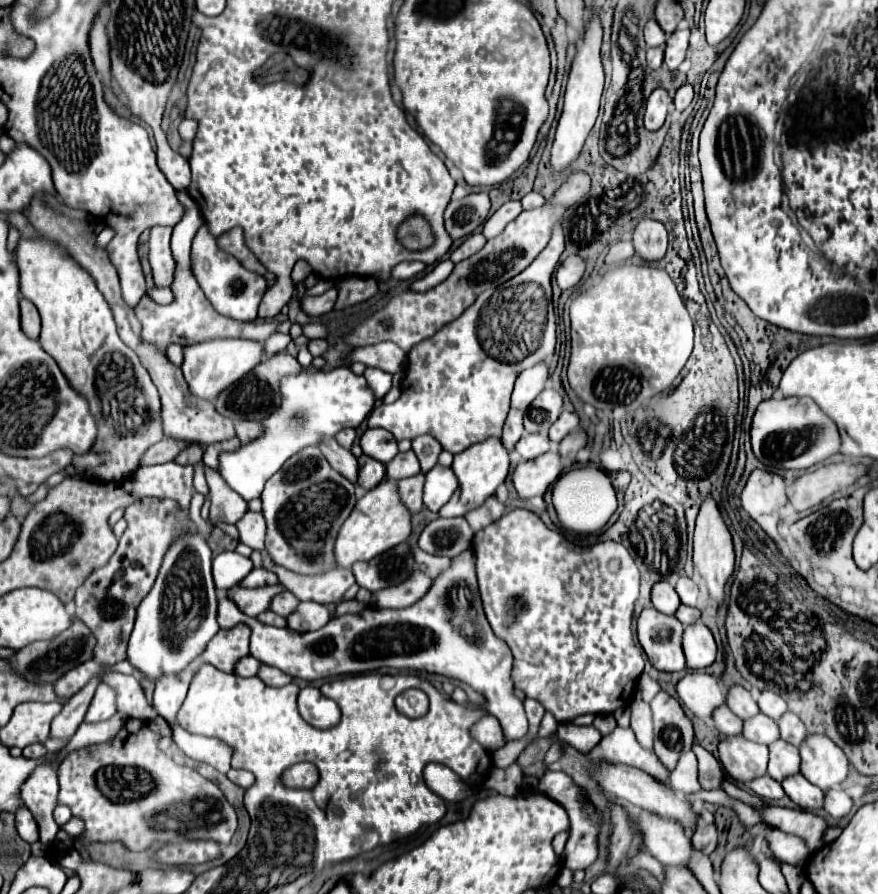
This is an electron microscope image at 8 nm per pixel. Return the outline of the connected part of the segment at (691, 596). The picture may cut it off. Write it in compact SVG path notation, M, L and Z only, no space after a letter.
M679 576L677 584L675 584L675 590L677 590L677 594L679 594L679 598L681 598L683 604L687 604L687 606L699 606L701 592L699 592L697 584L691 578Z

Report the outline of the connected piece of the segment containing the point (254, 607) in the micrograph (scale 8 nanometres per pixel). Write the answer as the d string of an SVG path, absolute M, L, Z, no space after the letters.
M235 586L227 592L233 602L237 602L237 608L247 616L257 616L269 608L269 602L275 594L285 590L283 586L263 586L263 588L243 588Z

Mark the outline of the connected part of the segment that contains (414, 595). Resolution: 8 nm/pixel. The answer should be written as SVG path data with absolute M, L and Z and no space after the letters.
M413 570L413 574L405 582L397 584L397 586L387 586L385 590L379 590L379 592L373 592L371 606L407 608L425 596L425 592L429 590L429 582L433 582L433 580L425 572Z

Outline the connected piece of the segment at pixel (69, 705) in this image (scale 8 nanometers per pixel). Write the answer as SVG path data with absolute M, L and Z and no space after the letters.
M93 678L85 688L81 688L75 696L71 696L63 704L63 710L51 722L51 736L69 740L75 734L75 730L79 728L79 724L85 718L85 712L89 708L89 702L91 702L91 698L93 698L95 688L99 686L99 682L101 682L99 678Z

